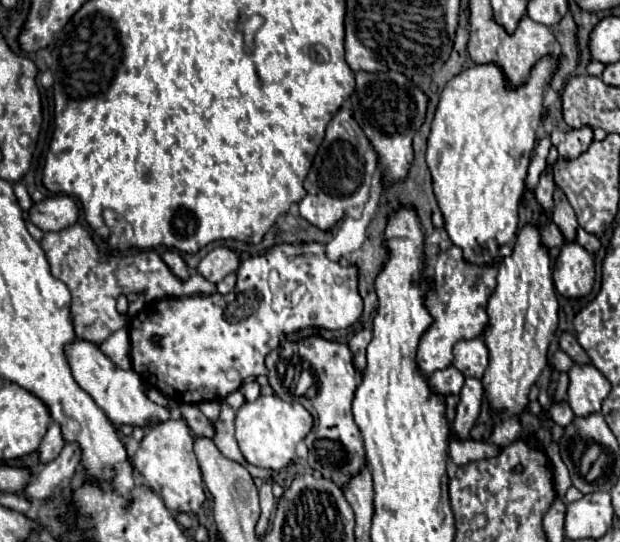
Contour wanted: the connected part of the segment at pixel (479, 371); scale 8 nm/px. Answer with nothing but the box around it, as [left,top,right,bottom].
[453,337,489,379]

